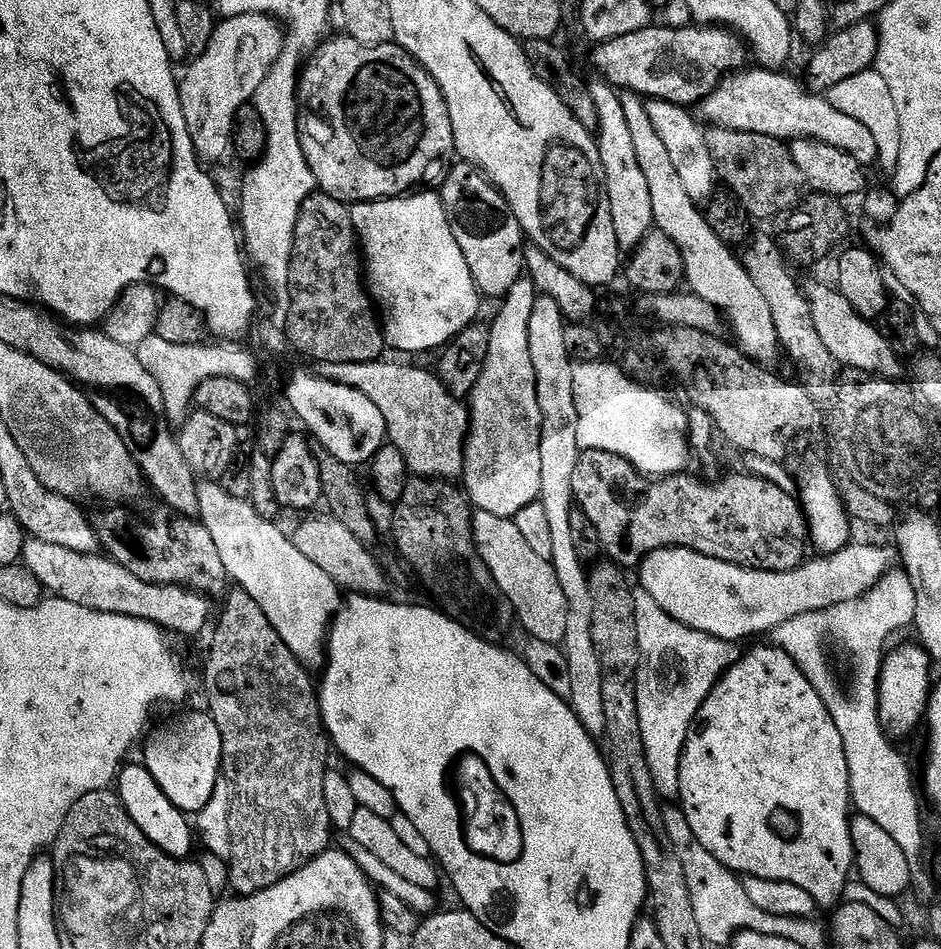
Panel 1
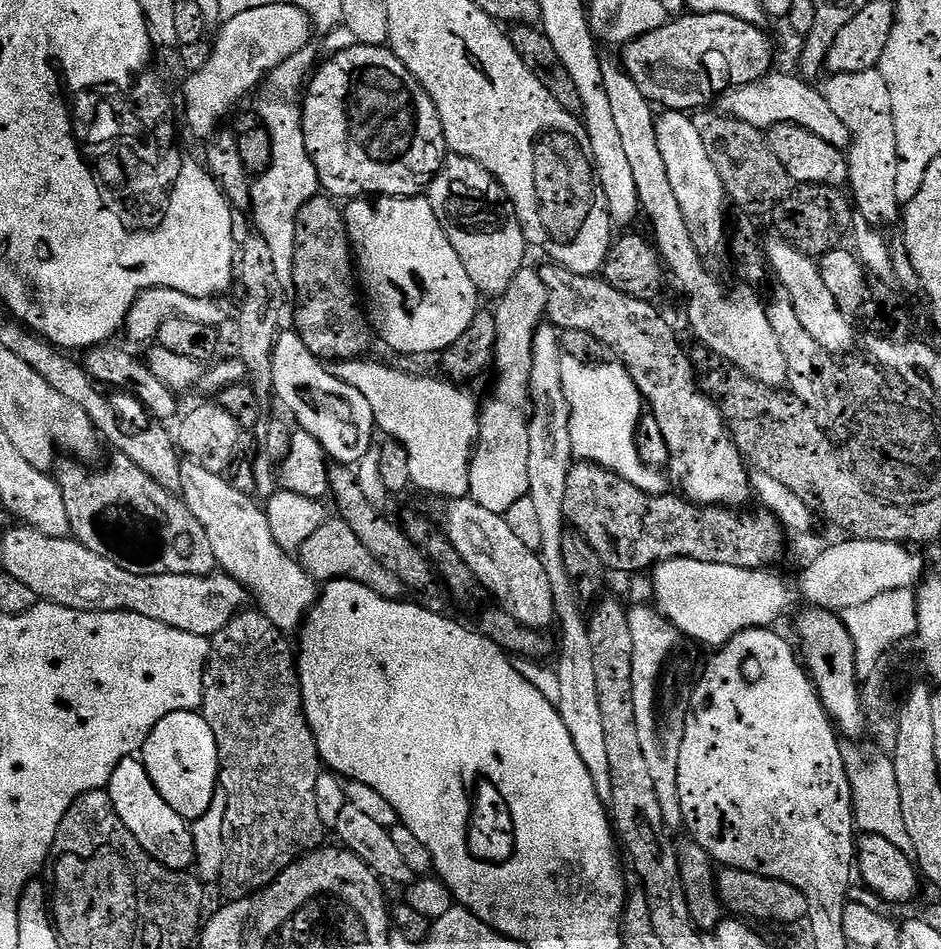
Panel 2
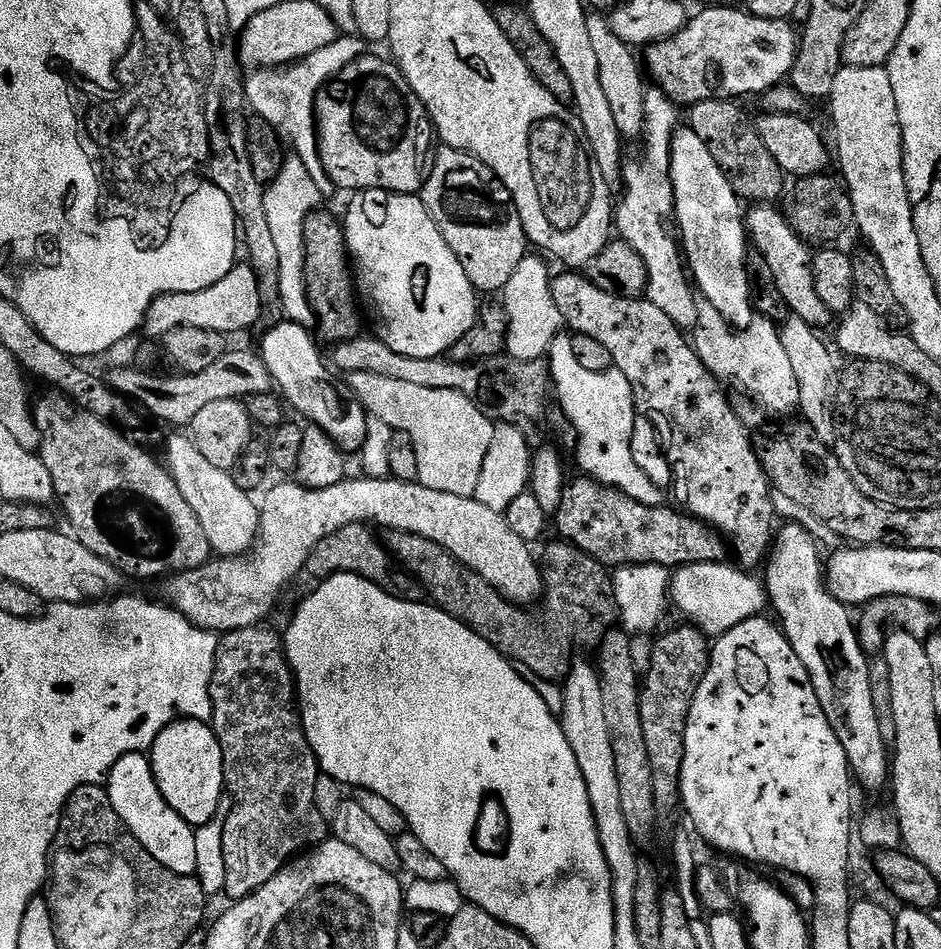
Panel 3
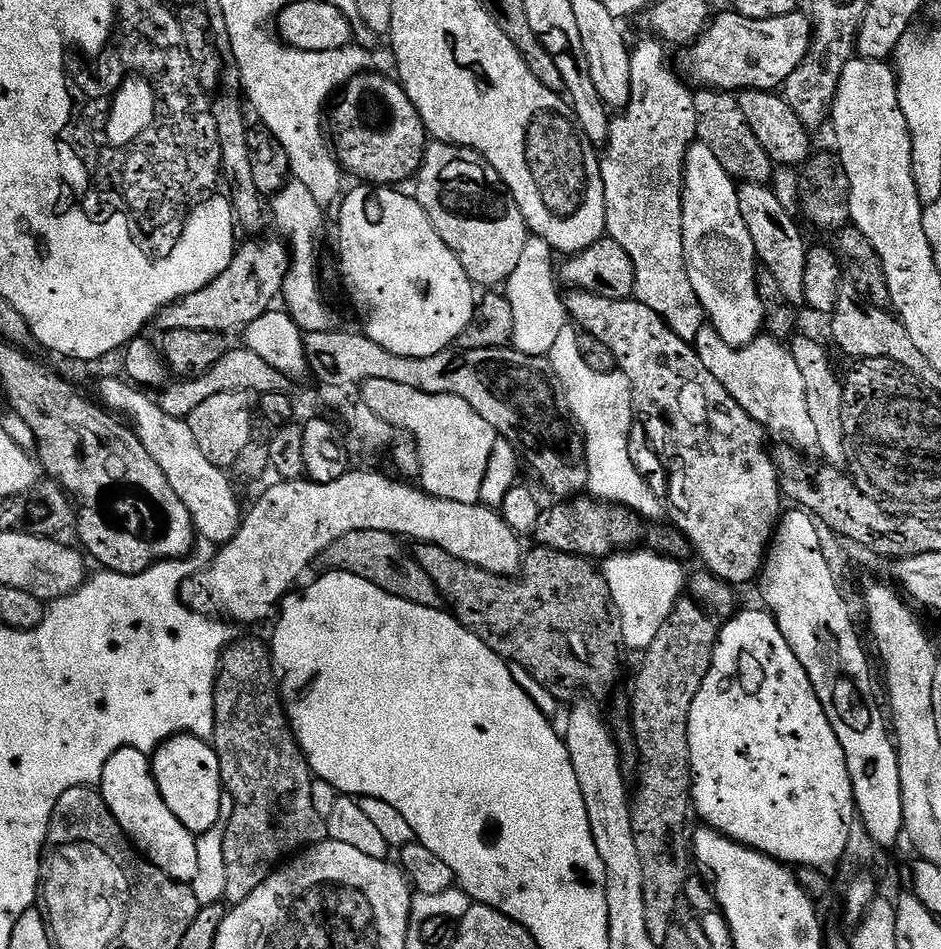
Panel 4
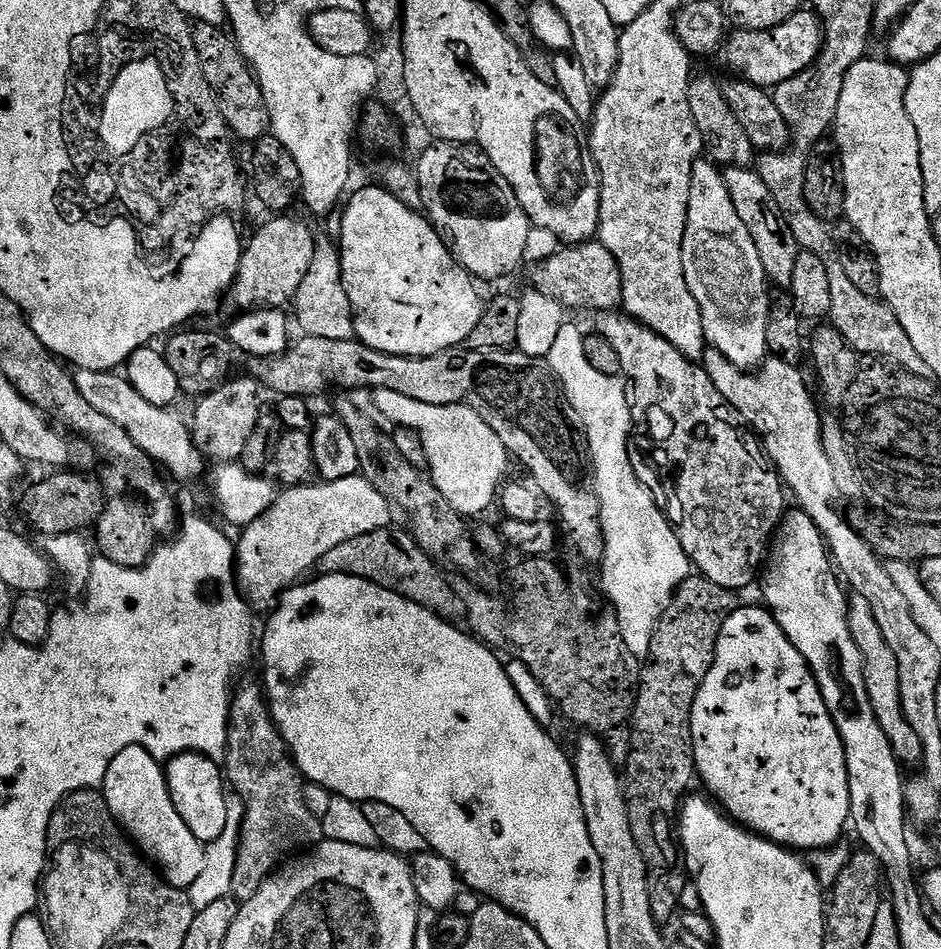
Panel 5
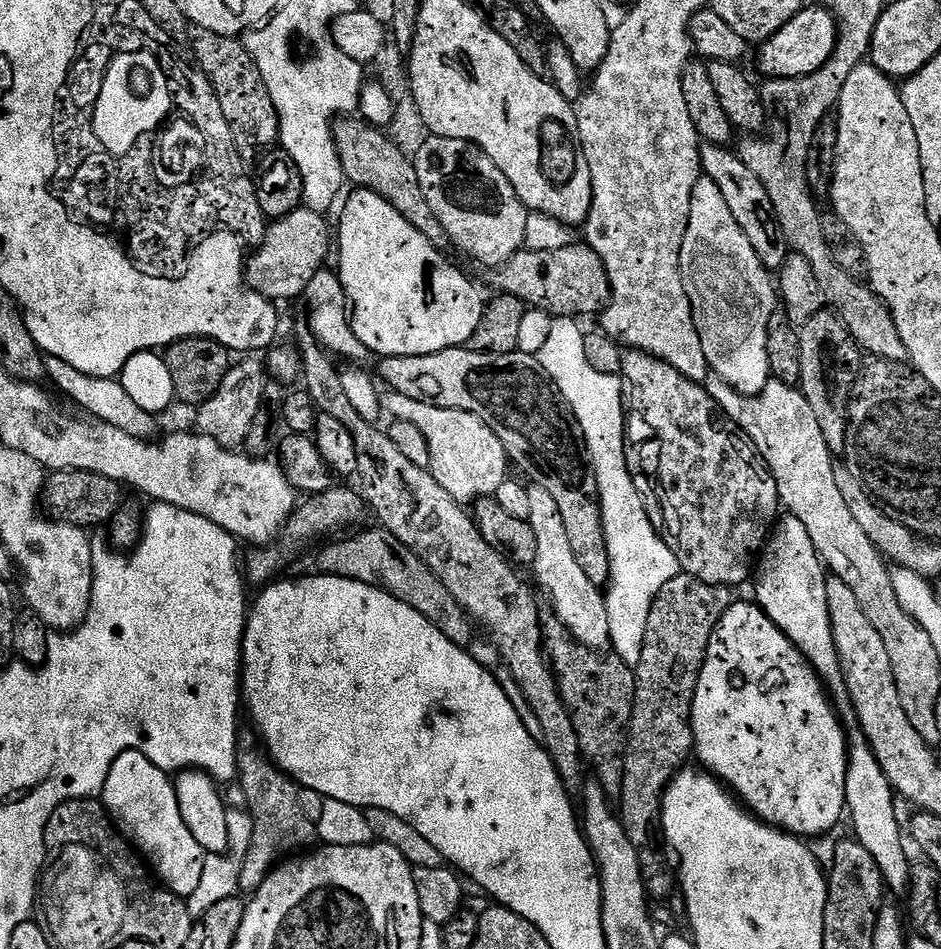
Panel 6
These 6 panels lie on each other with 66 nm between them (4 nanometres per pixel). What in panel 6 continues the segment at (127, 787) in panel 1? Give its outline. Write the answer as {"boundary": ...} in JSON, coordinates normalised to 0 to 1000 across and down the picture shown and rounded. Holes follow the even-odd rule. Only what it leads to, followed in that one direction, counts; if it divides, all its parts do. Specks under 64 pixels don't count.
{"boundary":[[[132,792],[117,807],[108,846],[132,884],[159,911],[169,930],[186,944],[204,943],[210,929],[215,929],[219,899],[193,864],[184,819],[164,807],[151,793]]]}

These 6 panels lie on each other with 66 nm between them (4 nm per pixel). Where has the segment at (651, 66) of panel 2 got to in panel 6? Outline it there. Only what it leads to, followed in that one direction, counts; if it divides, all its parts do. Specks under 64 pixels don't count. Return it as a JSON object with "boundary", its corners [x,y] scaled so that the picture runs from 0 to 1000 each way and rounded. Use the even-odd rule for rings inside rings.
{"boundary":[[[860,3],[851,13],[844,15],[831,32],[807,47],[808,72],[813,81],[846,84],[850,80],[865,78],[865,74],[874,74],[874,70],[882,65],[882,59],[888,52],[891,26],[883,11],[867,4]]]}

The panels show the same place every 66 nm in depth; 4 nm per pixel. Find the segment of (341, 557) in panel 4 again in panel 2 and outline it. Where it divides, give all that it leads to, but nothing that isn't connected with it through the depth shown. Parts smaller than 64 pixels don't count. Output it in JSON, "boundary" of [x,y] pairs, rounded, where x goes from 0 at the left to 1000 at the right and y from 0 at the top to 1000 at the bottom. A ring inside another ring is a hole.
{"boundary":[[[351,546],[329,563],[329,567],[325,567],[317,580],[317,591],[337,613],[375,611],[411,632],[425,632],[431,624],[429,614],[416,601],[410,601],[410,596],[406,596],[389,575],[385,575],[385,567],[380,567],[380,563],[376,563],[376,558],[360,546]]]}

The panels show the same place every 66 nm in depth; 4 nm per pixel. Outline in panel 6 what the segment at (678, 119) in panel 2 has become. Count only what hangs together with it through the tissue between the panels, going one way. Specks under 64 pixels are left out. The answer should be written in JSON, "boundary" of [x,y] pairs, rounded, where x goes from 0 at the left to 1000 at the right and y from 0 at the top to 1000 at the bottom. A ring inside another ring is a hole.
{"boundary":[[[745,184],[744,190],[738,196],[738,204],[733,209],[733,234],[729,238],[729,251],[725,255],[725,268],[723,269],[723,288],[727,294],[727,305],[735,319],[735,330],[740,336],[740,347],[746,356],[746,369],[750,373],[750,381],[758,393],[766,396],[770,406],[777,407],[782,413],[791,417],[807,417],[812,408],[816,406],[820,396],[820,383],[816,372],[816,349],[818,348],[818,335],[827,328],[827,303],[823,298],[821,288],[806,272],[801,259],[797,259],[797,251],[789,247],[789,238],[784,238],[780,226],[776,226],[776,217],[772,217],[772,209],[767,209],[767,200],[763,200],[762,193],[753,185]]]}

